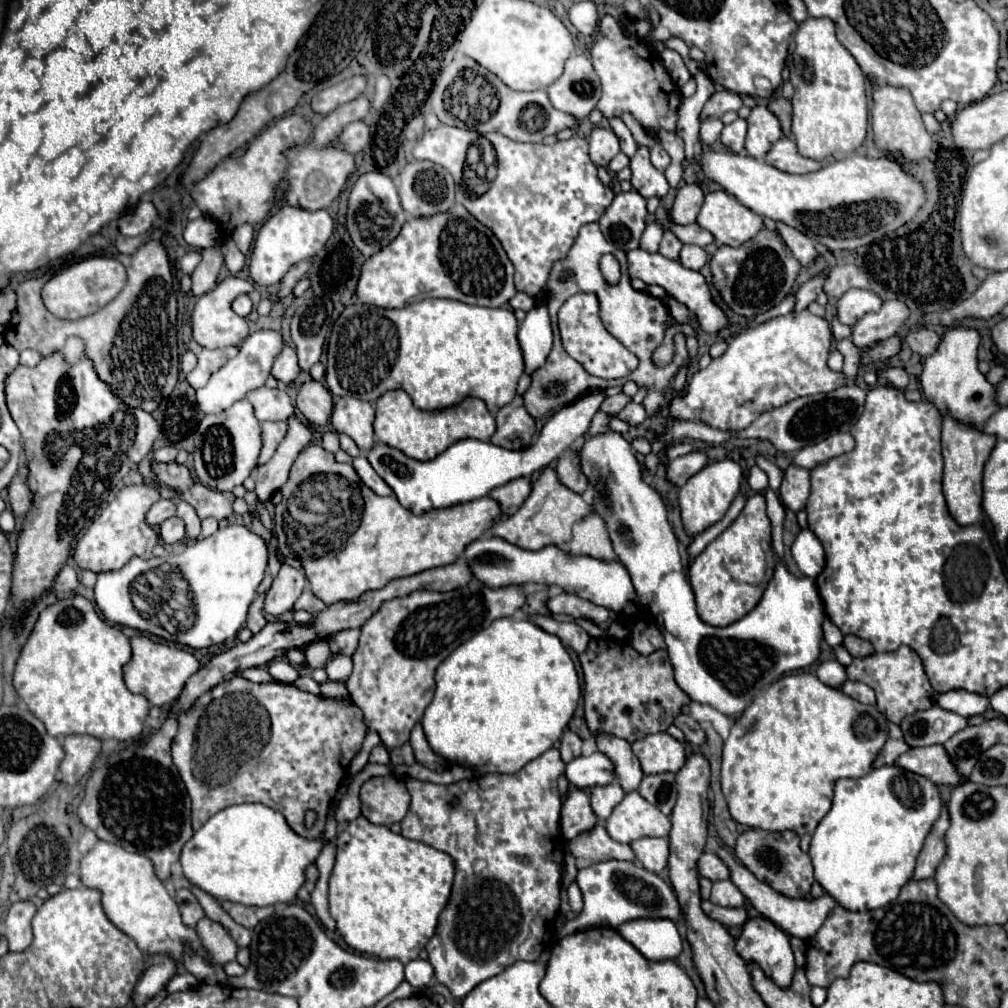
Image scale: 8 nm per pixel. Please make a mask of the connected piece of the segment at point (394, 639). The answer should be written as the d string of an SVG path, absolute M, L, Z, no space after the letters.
M478 580L452 592L420 590L384 602L362 626L360 644L352 656L354 672L346 682L350 698L362 710L368 730L378 732L382 744L388 748L406 744L412 726L432 702L438 664L462 642L488 628L492 620L512 616L524 602L522 586L488 588Z

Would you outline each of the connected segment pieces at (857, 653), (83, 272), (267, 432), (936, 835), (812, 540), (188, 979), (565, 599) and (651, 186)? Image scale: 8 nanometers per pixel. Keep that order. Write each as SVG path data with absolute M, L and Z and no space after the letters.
M846 636L846 638L844 638L844 646L846 646L846 650L848 650L854 658L864 658L864 656L874 654L872 644L870 644L868 640L858 638L858 636Z
M94 256L72 264L70 268L54 274L44 285L41 296L44 305L52 314L64 320L78 320L90 316L104 308L104 304L112 302L126 284L126 270L124 266L106 256Z
M264 422L264 424L262 424L264 446L262 446L262 454L260 454L260 458L258 458L258 466L266 464L266 462L274 456L276 448L278 448L278 444L284 440L286 432L288 432L286 428L278 428L278 426L272 424L272 422Z
M944 806L940 818L932 826L932 832L928 834L928 838L924 842L924 848L922 848L920 856L918 856L918 864L916 864L916 870L914 870L912 880L926 880L926 878L932 878L934 876L936 866L940 864L940 860L946 854L944 834L946 834L948 826L950 826L950 820L948 820L948 810Z
M802 530L796 536L792 544L792 558L796 560L798 568L810 578L816 578L824 568L822 544L810 530Z
M178 974L168 982L166 990L168 992L182 992L182 990L188 990L188 988L196 988L196 984L200 984L200 982L192 974Z
M568 592L552 596L548 600L548 608L552 614L570 614L574 618L586 618L596 624L604 624L610 618L610 610Z
M646 146L638 148L636 156L630 160L630 168L632 168L632 180L630 182L640 196L664 198L668 194L670 186L668 186L664 174L652 166Z

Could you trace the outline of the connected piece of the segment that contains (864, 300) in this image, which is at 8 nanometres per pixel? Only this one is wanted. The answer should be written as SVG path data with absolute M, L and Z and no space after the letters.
M852 288L838 300L838 318L842 324L854 326L864 314L876 312L882 306L882 300L878 294L870 290Z

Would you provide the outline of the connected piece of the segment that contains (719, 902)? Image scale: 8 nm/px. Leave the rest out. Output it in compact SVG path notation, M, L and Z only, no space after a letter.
M718 880L712 886L710 902L716 904L716 906L726 906L726 908L742 908L744 906L744 896L730 880Z

